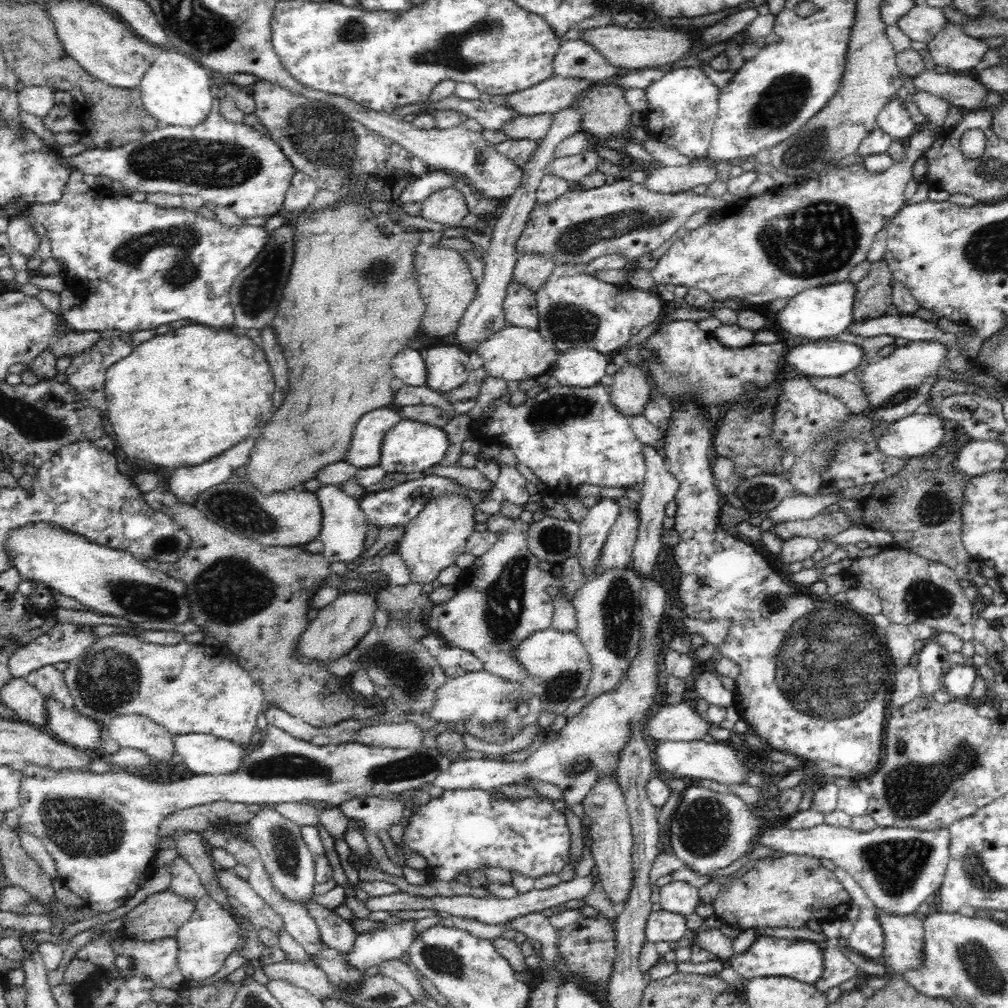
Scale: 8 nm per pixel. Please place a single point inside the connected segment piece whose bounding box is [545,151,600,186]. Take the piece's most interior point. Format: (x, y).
(572, 168)

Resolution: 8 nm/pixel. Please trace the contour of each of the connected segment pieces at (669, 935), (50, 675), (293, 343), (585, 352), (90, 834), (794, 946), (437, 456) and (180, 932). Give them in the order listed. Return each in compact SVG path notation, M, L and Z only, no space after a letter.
M665 910L652 911L644 928L647 942L679 942L686 938L689 929L686 919L680 914Z
M48 664L48 666L34 670L24 676L23 680L41 691L44 696L53 698L66 708L73 708L73 698L69 696L63 672L58 671L54 665Z
M348 195L333 205L316 210L316 218L302 216L292 223L296 258L272 322L276 332L284 332L278 340L288 358L290 388L276 414L262 426L246 464L246 478L252 478L248 480L249 485L256 486L264 496L302 488L304 482L316 479L321 469L346 461L356 422L370 410L392 407L395 396L392 358L406 346L408 338L416 334L425 311L412 270L412 258L420 244L421 231L407 229L396 236L386 236L382 232L386 219L372 211L369 204L367 198Z
M571 348L562 352L550 374L553 382L560 385L589 387L600 384L608 362L609 354L588 348Z
M267 724L267 733L265 735L266 740L262 740L262 744L258 744L258 748L254 748L254 752L249 750L249 753L241 759L240 766L237 767L235 771L230 771L224 774L193 774L189 778L179 779L174 782L160 782L160 780L148 780L143 776L143 773L132 774L127 771L120 771L118 769L107 771L102 774L95 773L90 770L81 771L68 768L54 768L54 767L43 767L37 763L17 763L12 765L12 769L19 769L21 772L21 783L19 786L19 797L21 800L21 806L19 809L19 822L21 823L21 828L25 830L28 834L32 834L42 839L44 846L52 859L54 859L54 864L56 869L58 869L58 874L60 874L60 882L68 887L70 892L78 894L84 901L85 905L88 905L91 911L91 915L102 913L102 912L112 912L116 908L124 905L124 902L128 898L132 898L134 893L138 888L142 887L144 882L152 875L154 867L156 865L157 856L157 842L159 840L158 831L160 823L171 814L178 812L179 810L200 806L203 804L210 804L211 802L218 802L221 800L226 800L228 802L239 802L246 804L283 804L283 803L298 803L305 802L308 800L310 802L327 802L335 807L342 804L345 800L354 797L370 797L379 796L384 792L391 792L394 795L404 792L404 790L412 790L412 788L418 788L427 784L428 782L434 781L439 777L444 770L448 769L453 763L451 759L447 756L441 754L440 749L437 748L427 748L426 745L420 746L418 750L411 750L410 748L382 748L380 746L366 746L364 744L348 743L348 744L326 744L326 746L314 746L309 741L306 740L296 740L296 738L290 736L290 734L283 729L280 729L272 724Z
M759 935L747 952L732 956L729 960L730 969L743 979L749 980L760 975L779 975L815 985L820 980L820 976L824 974L823 950L820 949L818 943L806 940L788 941Z
M401 419L384 436L379 466L387 474L392 475L422 473L440 463L446 456L448 446L448 434L442 427L418 422L415 419Z
M208 894L195 902L193 913L188 922L177 930L178 955L177 966L186 982L202 982L218 974L228 956L236 951L238 942L241 941L240 926L234 917L224 910Z

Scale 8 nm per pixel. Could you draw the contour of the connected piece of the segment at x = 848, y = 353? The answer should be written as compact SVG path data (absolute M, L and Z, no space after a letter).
M822 339L810 342L810 344L804 344L804 346L798 346L798 348L792 348L782 362L786 362L786 366L795 368L799 375L850 377L863 364L863 360L864 349L862 347L837 341L836 339Z

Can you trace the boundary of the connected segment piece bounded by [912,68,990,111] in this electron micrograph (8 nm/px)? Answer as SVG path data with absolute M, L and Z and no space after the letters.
M924 69L912 78L917 91L924 91L947 100L964 110L983 109L983 100L990 90L974 78L957 73L938 73Z

